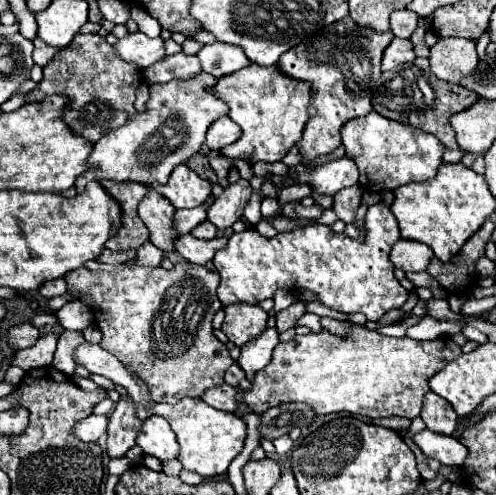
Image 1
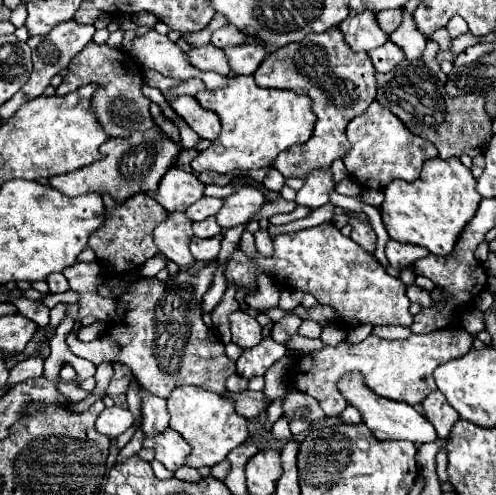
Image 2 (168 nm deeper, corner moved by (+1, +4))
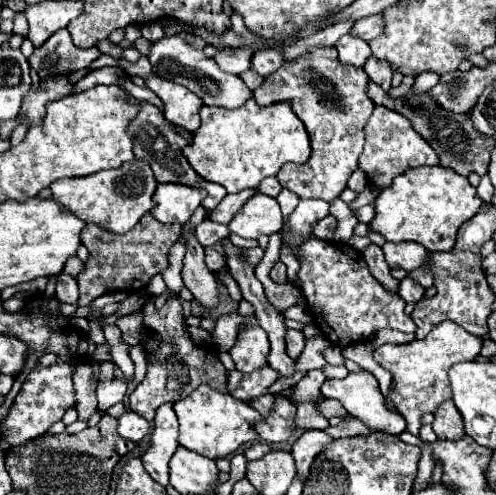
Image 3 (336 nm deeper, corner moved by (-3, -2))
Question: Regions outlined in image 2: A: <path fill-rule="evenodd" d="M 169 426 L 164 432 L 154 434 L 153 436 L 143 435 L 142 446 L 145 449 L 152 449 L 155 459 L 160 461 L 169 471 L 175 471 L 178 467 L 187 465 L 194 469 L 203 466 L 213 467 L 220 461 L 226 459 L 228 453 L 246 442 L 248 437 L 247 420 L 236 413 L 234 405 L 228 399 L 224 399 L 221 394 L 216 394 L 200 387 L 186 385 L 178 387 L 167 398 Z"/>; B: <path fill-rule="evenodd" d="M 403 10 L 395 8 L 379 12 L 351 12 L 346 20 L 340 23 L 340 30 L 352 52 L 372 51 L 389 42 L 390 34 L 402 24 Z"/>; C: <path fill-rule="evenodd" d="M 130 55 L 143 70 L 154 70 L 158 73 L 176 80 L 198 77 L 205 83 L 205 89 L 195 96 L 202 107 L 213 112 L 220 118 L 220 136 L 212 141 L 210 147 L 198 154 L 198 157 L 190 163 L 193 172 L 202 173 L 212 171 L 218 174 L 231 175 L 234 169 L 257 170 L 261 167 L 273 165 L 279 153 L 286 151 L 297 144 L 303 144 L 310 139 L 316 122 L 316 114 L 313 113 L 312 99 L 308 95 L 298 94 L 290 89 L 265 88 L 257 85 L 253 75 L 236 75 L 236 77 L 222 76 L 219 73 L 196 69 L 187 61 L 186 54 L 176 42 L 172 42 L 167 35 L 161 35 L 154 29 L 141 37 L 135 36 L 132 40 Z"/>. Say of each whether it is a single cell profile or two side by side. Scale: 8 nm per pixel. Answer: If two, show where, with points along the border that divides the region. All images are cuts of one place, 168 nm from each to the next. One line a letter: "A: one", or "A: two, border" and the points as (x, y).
A: two, border (169, 426), (190, 447), (190, 452), (184, 459), (185, 464)
B: two, border (377, 12), (375, 15), (376, 22), (389, 34)
C: two, border (227, 77), (224, 86), (211, 90), (205, 89)

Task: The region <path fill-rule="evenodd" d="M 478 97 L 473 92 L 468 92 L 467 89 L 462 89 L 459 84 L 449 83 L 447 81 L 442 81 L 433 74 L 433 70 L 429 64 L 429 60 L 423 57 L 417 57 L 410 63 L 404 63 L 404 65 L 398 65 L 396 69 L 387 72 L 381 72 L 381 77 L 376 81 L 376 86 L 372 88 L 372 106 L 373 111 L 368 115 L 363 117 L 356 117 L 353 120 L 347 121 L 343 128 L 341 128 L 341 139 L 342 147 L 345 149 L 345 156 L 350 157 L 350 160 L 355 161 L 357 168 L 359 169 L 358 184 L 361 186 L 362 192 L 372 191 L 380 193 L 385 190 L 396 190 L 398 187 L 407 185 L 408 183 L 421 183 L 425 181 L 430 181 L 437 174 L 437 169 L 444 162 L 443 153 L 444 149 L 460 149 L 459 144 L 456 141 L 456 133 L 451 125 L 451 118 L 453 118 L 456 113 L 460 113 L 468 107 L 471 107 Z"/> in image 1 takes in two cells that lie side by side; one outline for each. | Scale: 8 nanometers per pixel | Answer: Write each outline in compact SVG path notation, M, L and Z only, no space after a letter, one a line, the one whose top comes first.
M417 57L410 63L398 65L396 69L387 72L381 72L381 77L376 81L376 86L372 88L372 106L373 111L379 115L386 117L393 121L404 125L411 125L411 127L420 129L424 133L429 133L437 137L438 141L447 147L447 149L460 149L456 141L456 133L451 125L451 118L456 113L460 113L468 107L471 107L478 97L473 92L468 92L467 89L462 89L459 84L442 81L433 74L433 70L429 64L429 60L423 57Z
M376 111L347 121L340 133L345 156L355 161L359 169L358 184L362 192L380 193L388 189L396 190L408 183L430 181L444 162L443 153L446 147L437 137L411 125L386 119Z

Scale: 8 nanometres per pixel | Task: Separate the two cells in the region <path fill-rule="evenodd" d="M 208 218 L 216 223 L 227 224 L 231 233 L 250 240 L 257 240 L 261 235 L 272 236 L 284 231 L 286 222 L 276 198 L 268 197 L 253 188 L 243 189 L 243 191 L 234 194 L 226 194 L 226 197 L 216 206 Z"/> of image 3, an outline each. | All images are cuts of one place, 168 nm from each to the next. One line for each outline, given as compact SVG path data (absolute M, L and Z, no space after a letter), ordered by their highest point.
M253 188L243 189L234 194L226 194L226 197L216 206L216 209L212 211L208 217L211 221L216 223L227 224L232 221L233 217L240 212L243 205L257 193L257 190Z
M257 192L227 225L231 233L244 239L257 240L261 235L272 236L284 231L285 222L276 198Z

